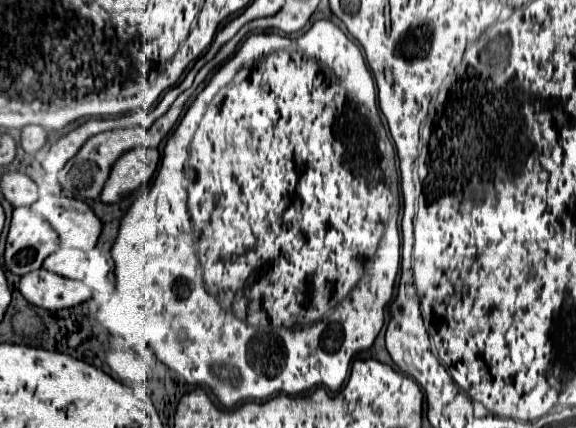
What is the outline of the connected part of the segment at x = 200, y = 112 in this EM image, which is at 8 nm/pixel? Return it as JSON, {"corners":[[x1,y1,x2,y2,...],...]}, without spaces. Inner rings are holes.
{"corners":[[315,21,313,27,299,39,289,39,283,35,251,35,241,45,241,49,211,77,207,87,197,95,197,99,193,101,193,105,181,119,177,131,173,133,173,137,169,137,165,145,163,161,153,179,153,185,149,187,149,191,143,191,137,197,137,201,129,207,127,215,121,219,119,237,111,249,113,259,115,259,115,277,117,277,117,285,115,285,117,301,115,303,121,309,125,309,125,313,139,315,147,341,137,339,137,337,125,341,123,337,115,337,107,331,112,348,138,353,138,345,148,345,153,349,159,361,163,361,169,369,179,373,179,377,183,377,187,383,207,385,225,407,235,407,239,403,253,401,253,399,269,399,279,393,299,395,315,387,327,387,331,391,337,391,349,375,353,357,359,351,369,349,373,345,377,333,381,331,385,323,389,301,393,299,397,265,401,261,401,255,399,255,401,237,399,237,397,215,395,215,395,211,399,211,399,203,401,203,401,193,397,189,395,149,381,123,375,81,365,63,361,49,331,21],[367,101,373,101,373,107,369,107]]}

